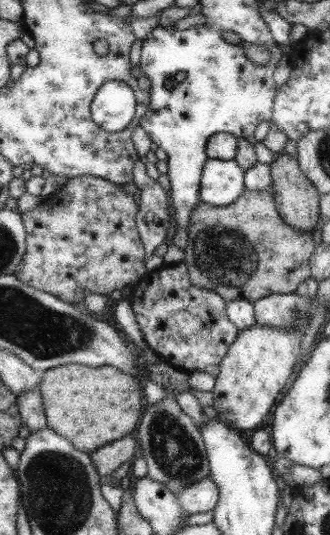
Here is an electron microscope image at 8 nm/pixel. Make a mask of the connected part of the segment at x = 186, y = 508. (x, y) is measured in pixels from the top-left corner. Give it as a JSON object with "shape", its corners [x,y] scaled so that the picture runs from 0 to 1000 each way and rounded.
{"shape":[[[636,892],[524,923],[564,964],[639,955],[661,940],[661,908]]]}

